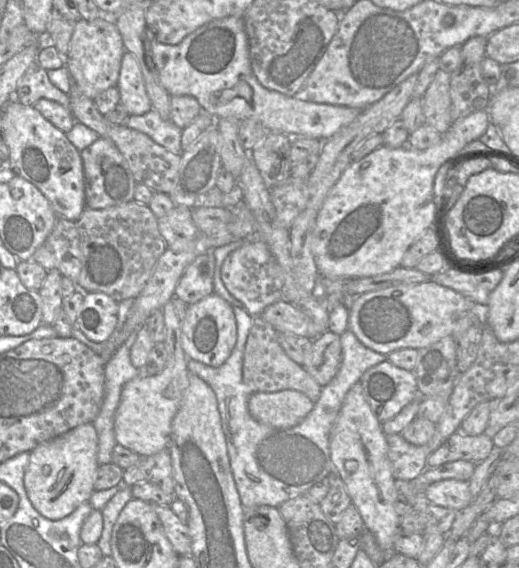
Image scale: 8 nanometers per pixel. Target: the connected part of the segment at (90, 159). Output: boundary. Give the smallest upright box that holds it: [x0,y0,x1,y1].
[80,137,136,209]

